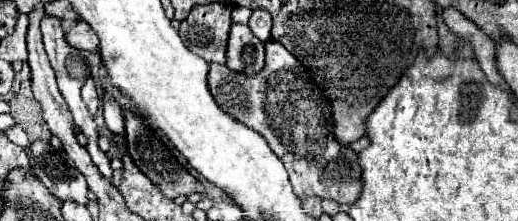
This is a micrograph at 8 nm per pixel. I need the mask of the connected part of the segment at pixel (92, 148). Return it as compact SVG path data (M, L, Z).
M45 16L45 18L41 20L41 32L43 32L45 52L47 56L49 56L49 62L51 62L53 70L55 70L55 74L57 74L57 86L59 86L59 90L61 90L61 96L65 98L65 102L67 102L71 114L73 114L75 126L81 128L81 132L87 136L87 146L85 146L85 148L87 148L87 152L91 154L91 160L93 160L93 164L97 166L97 170L99 170L109 182L113 182L111 162L109 162L107 154L105 154L105 152L99 148L99 144L97 144L97 122L95 122L95 118L89 114L87 106L83 104L83 100L81 100L81 96L79 96L81 86L83 86L85 80L89 78L90 64L87 60L83 60L83 54L81 54L77 48L73 48L65 42L65 38L63 38L63 28L61 28L61 20L59 20L57 16Z

